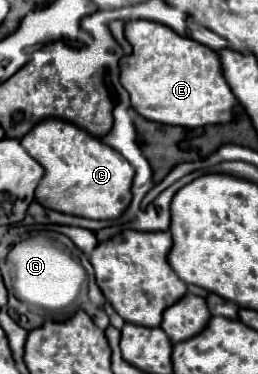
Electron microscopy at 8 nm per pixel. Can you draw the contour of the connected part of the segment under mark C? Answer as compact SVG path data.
M43 119L23 139L25 151L41 163L45 175L35 191L37 203L47 209L87 219L117 219L131 203L133 167L101 139L61 119Z

